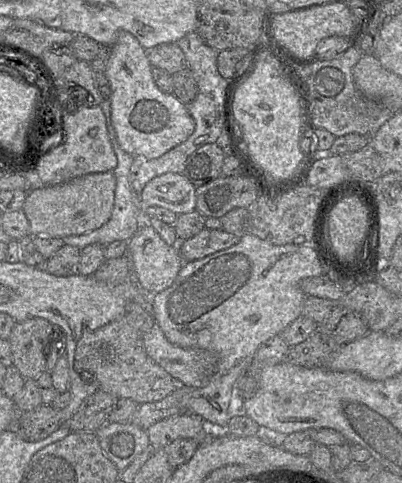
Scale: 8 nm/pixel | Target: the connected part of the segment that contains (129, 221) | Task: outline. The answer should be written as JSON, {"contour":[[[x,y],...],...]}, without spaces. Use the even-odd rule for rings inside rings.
{"contour":[[[110,99],[103,100],[103,102],[100,104],[100,107],[105,115],[109,139],[118,160],[117,166],[113,170],[116,178],[115,201],[112,215],[103,226],[86,234],[72,235],[61,238],[66,245],[75,246],[79,249],[83,249],[91,244],[106,246],[118,240],[128,242],[131,237],[140,229],[143,222],[143,205],[141,204],[140,195],[135,192],[131,185],[131,166],[133,164],[134,157],[124,151],[118,143],[116,132],[111,120]]]}

